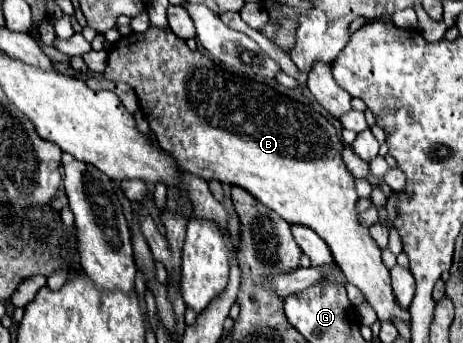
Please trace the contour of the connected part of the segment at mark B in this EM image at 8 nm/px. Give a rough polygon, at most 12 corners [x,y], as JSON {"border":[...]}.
{"border":[[170,29],[112,43],[182,171],[308,225],[410,323],[326,117]]}

